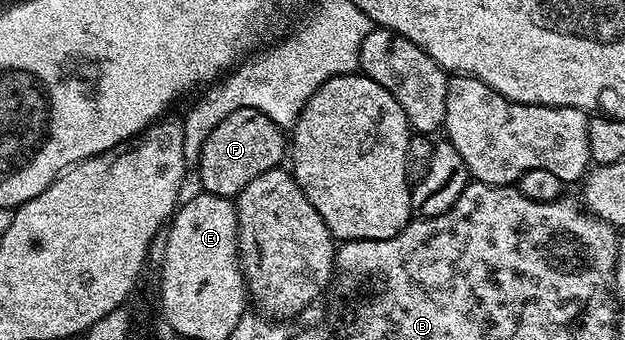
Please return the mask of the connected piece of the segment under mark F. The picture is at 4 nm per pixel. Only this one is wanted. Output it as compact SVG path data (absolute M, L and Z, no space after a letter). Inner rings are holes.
M239 109L226 115L226 119L222 119L222 123L218 123L214 131L210 131L198 158L199 188L219 197L235 199L246 187L246 183L251 183L258 179L258 175L277 168L283 162L280 161L283 157L286 157L285 130L275 125L266 115L262 115L262 111Z

